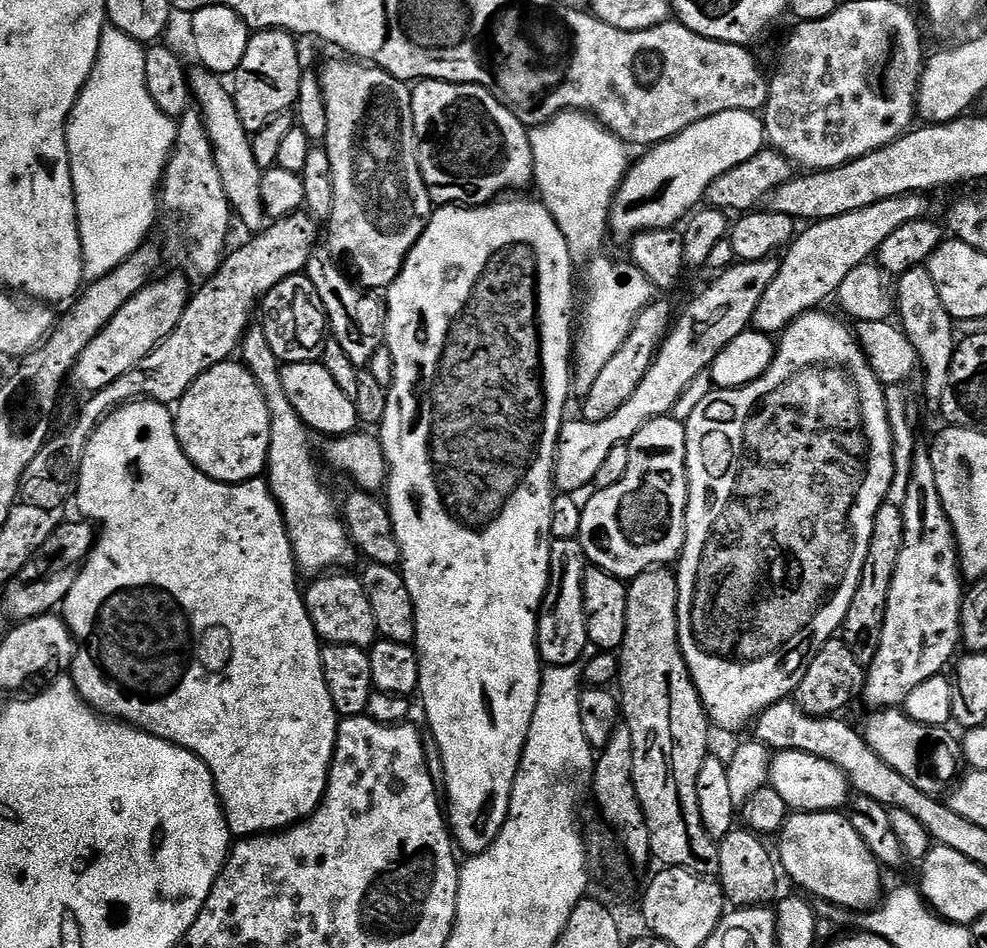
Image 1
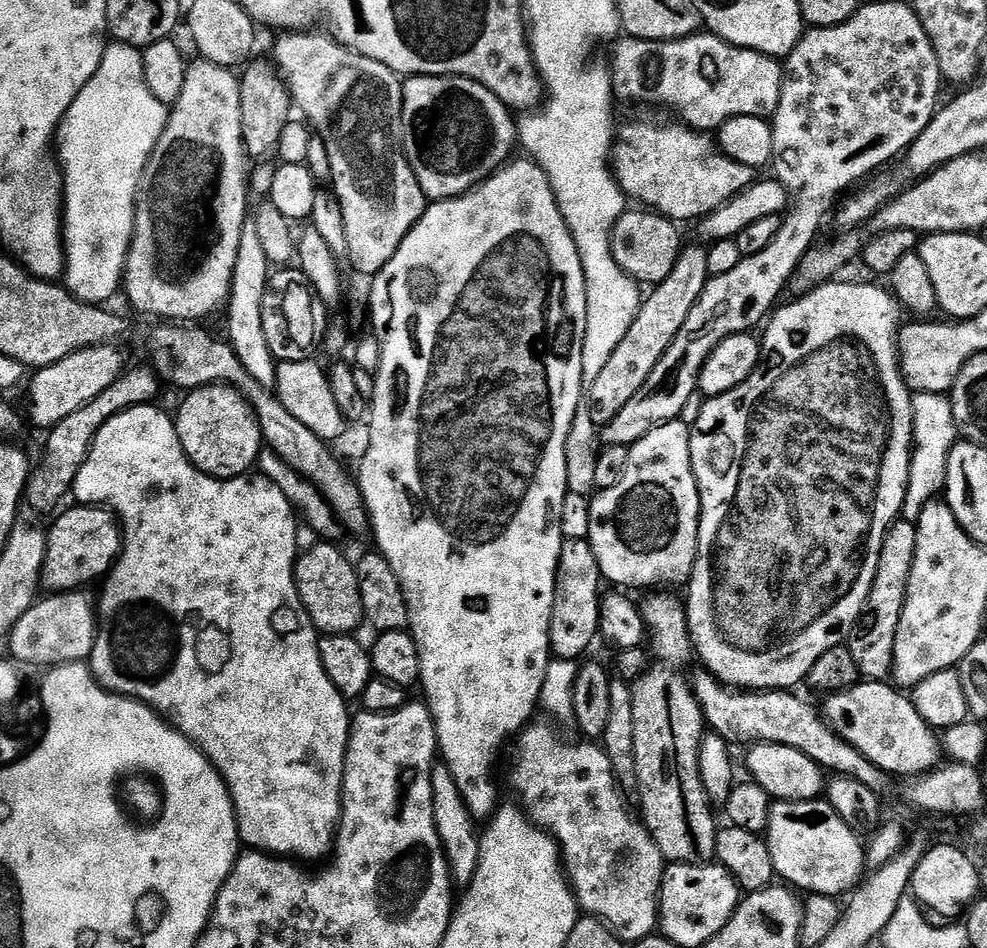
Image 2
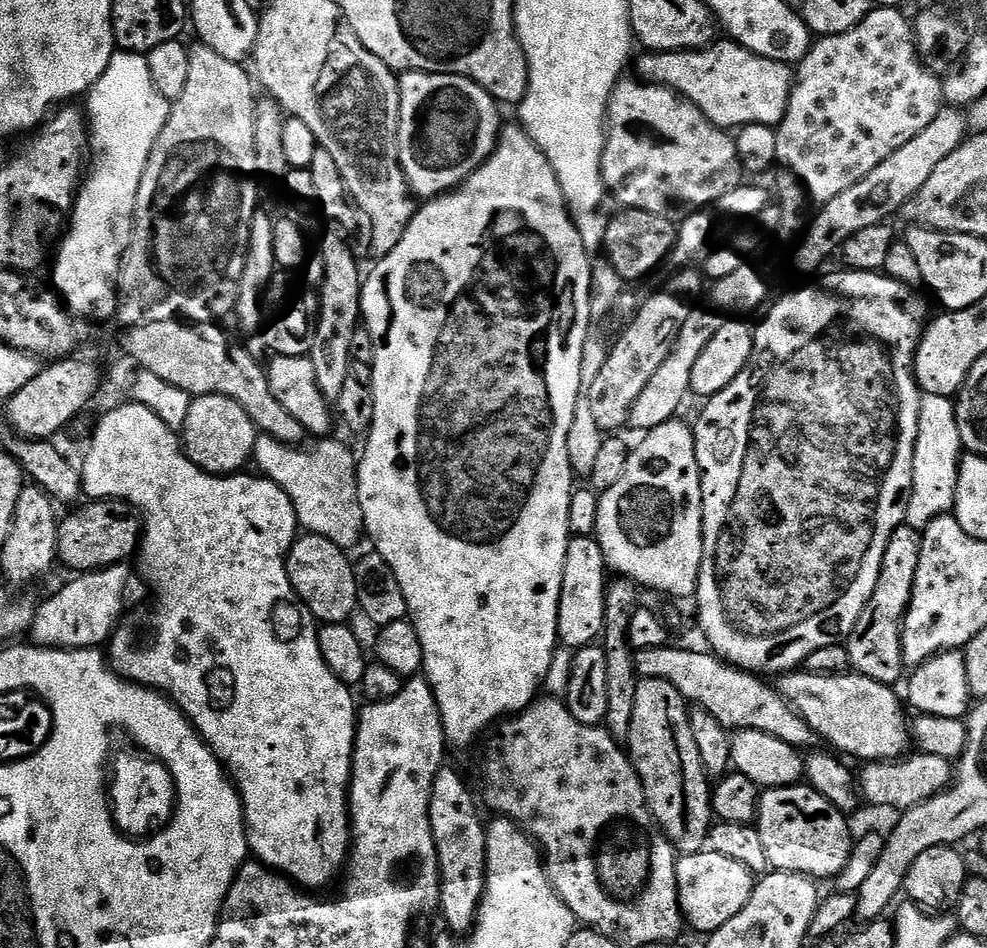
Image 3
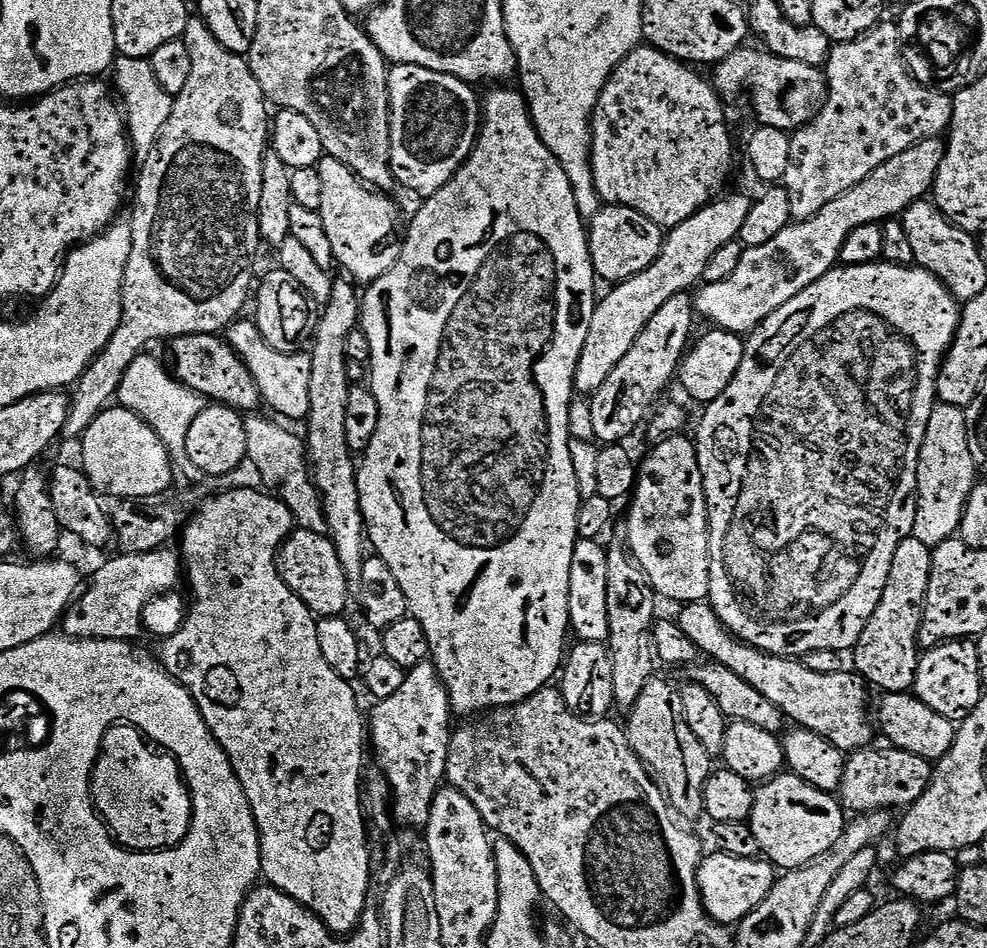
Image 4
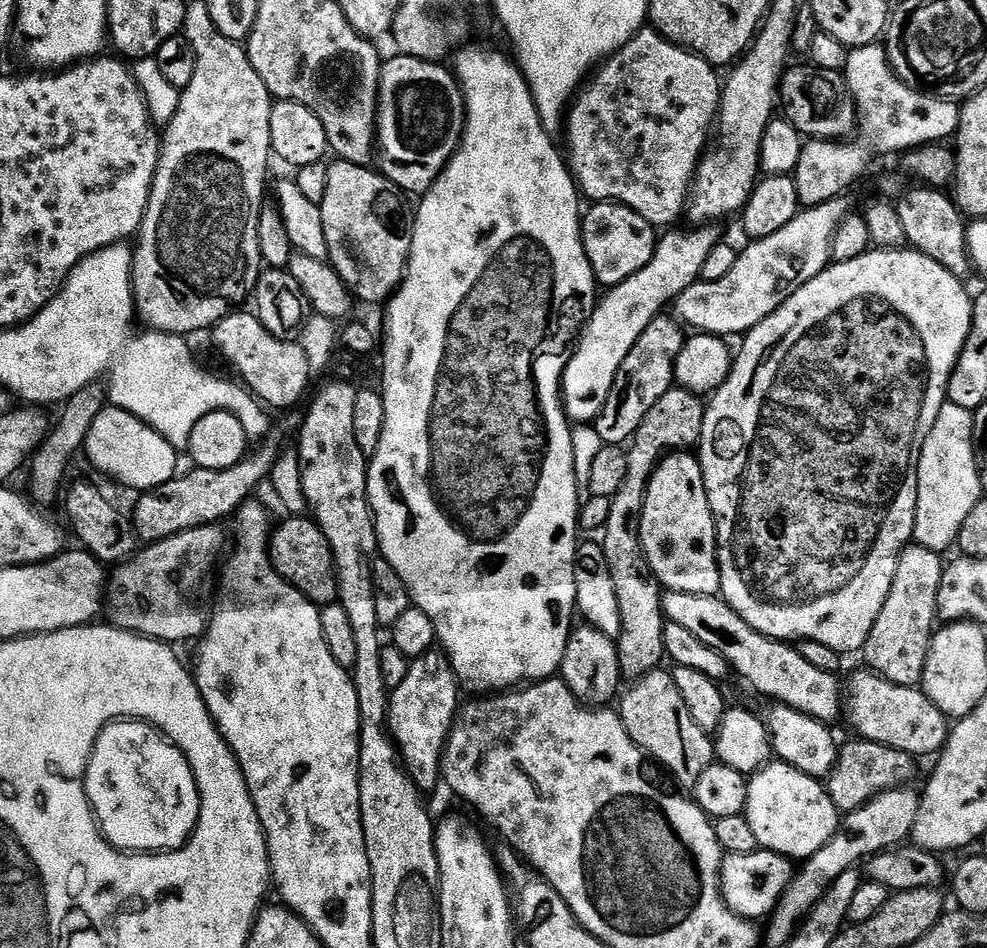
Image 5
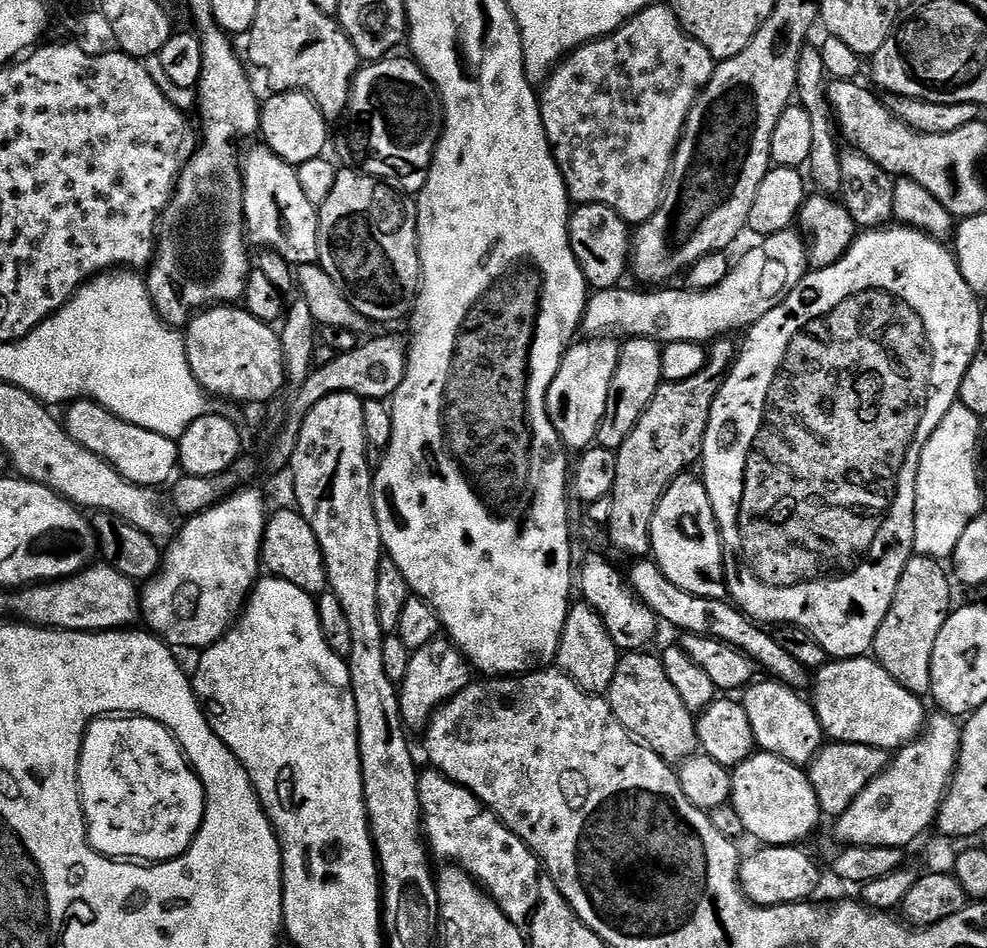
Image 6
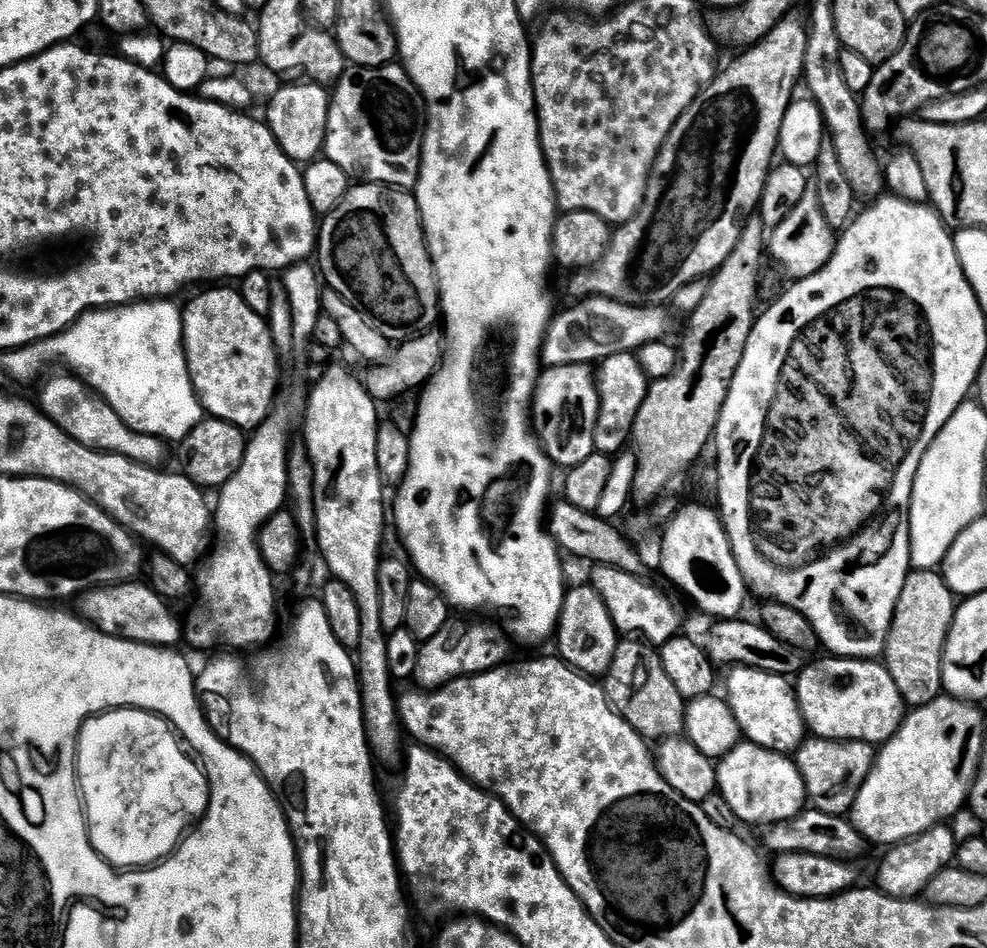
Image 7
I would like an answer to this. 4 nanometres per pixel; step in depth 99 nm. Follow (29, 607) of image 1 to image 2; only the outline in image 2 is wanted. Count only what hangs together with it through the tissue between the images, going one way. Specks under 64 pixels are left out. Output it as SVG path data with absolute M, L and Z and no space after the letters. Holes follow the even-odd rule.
M75 506L68 508L52 524L52 529L47 529L46 535L48 545L44 555L44 565L40 571L40 588L48 594L59 594L62 592L74 592L83 589L83 584L91 580L99 581L107 577L112 571L113 564L120 559L122 547L122 528L117 517L104 506Z

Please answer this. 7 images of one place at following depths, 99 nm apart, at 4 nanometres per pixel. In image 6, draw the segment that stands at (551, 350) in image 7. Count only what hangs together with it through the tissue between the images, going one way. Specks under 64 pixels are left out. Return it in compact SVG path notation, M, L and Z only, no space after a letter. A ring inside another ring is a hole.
M799 231L779 232L773 236L763 237L759 243L757 248L750 249L737 264L735 261L729 267L726 278L722 278L722 282L718 282L718 286L705 292L694 292L687 286L681 286L681 288L664 286L659 290L640 290L644 292L631 292L630 289L624 288L625 286L617 286L593 291L588 297L588 305L584 311L582 332L585 332L585 337L588 338L635 338L641 336L647 340L654 340L663 346L674 342L704 344L715 341L725 334L732 334L735 328L741 328L741 330L751 328L766 314L770 314L770 310L778 307L794 290L794 286L798 286L800 279L808 275L810 271L806 240Z

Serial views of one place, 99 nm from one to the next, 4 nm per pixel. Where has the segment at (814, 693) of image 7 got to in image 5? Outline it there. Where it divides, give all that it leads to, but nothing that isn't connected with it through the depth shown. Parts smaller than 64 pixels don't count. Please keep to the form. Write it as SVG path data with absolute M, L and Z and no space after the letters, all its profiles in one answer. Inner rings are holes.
M871 670L863 671L854 673L848 684L846 680L846 695L842 700L843 711L846 714L848 711L848 724L856 731L853 733L859 739L890 746L913 758L939 753L948 743L949 717L943 716L919 687L898 686Z

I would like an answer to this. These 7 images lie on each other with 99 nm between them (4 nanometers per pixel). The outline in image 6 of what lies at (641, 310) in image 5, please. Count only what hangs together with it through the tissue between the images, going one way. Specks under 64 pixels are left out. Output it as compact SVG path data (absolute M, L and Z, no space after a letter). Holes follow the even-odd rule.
M592 338L584 343L588 344L573 343L568 351L565 352L558 374L548 391L550 422L554 426L554 430L558 430L560 440L564 443L565 449L571 450L576 454L596 444L598 426L606 414L606 402L610 394L610 382L614 378L614 370L618 366L621 349L621 345L612 338Z

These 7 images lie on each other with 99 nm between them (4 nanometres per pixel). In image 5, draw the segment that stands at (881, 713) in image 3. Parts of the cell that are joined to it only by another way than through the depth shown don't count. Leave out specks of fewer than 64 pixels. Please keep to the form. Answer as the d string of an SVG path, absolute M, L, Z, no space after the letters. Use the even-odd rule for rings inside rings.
M665 591L660 598L664 608L664 619L667 623L677 624L690 630L694 638L706 642L713 650L718 650L726 658L729 669L736 672L756 692L769 696L772 702L784 704L787 708L798 710L815 720L832 722L842 710L842 684L830 672L810 666L802 654L796 652L791 643L782 640L771 640L763 636L754 626L750 626L717 594L690 594L689 592Z

